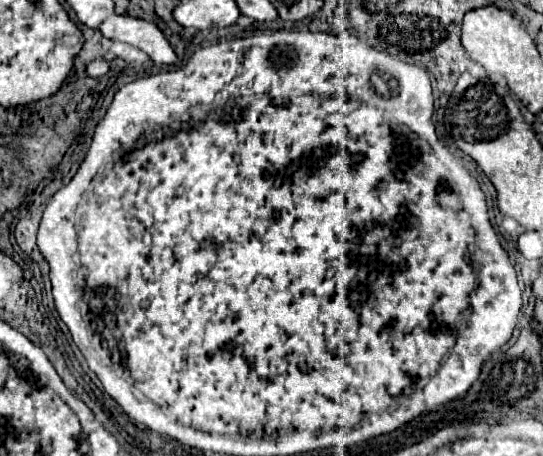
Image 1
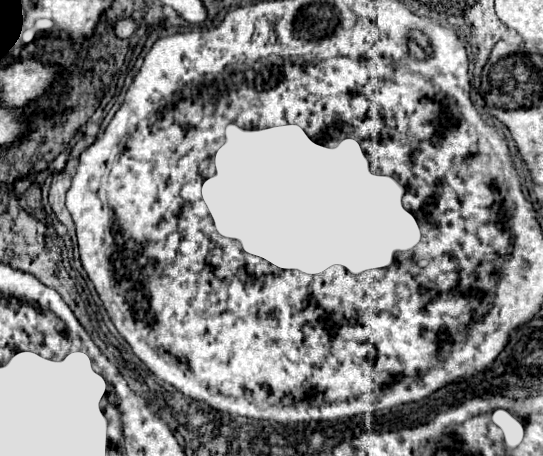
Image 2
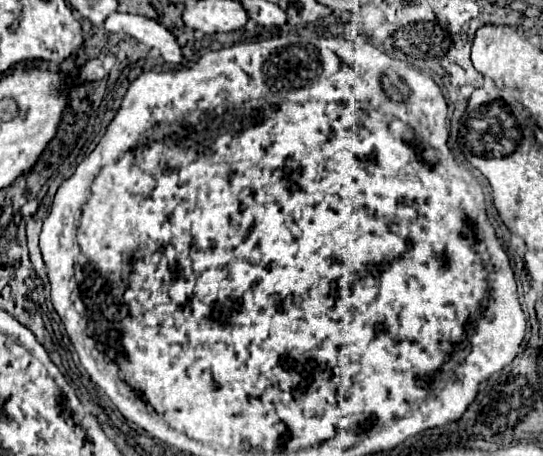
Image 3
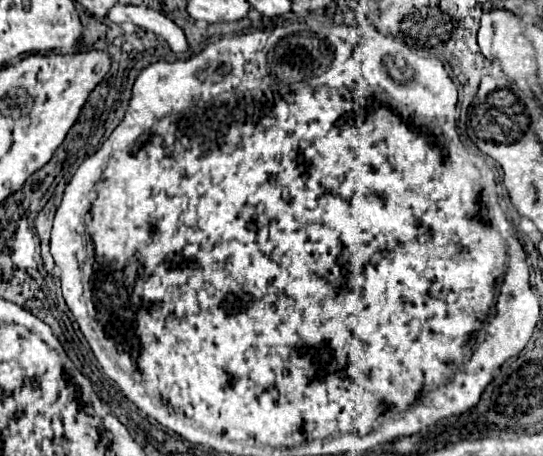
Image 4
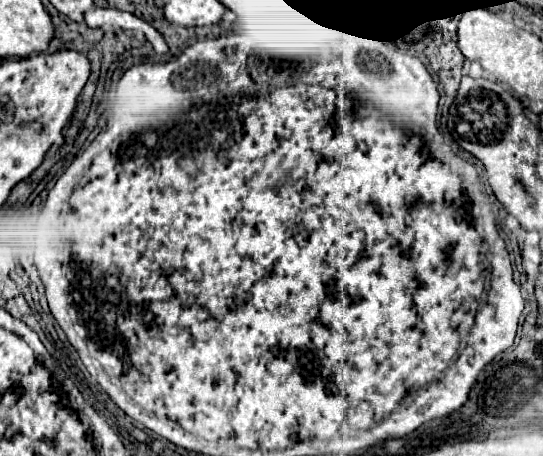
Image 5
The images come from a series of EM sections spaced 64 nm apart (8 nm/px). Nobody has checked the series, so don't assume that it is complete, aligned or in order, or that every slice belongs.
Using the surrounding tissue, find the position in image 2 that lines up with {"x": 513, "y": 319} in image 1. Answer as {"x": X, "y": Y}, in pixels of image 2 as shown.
{"x": 542, "y": 288}

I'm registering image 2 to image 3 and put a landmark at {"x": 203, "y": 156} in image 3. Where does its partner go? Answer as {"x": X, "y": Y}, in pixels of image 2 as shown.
{"x": 227, "y": 113}

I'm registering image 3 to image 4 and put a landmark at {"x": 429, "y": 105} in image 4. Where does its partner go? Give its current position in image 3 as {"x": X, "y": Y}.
{"x": 421, "y": 118}

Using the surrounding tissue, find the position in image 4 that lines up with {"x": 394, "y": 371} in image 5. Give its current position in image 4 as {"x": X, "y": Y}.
{"x": 408, "y": 371}

